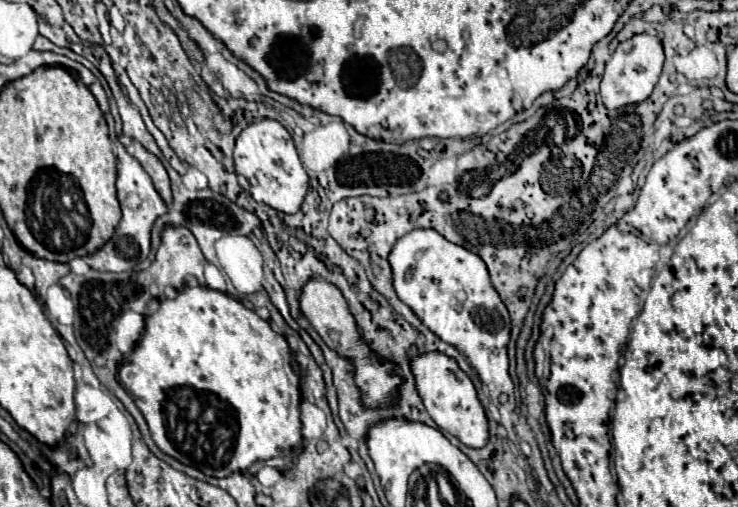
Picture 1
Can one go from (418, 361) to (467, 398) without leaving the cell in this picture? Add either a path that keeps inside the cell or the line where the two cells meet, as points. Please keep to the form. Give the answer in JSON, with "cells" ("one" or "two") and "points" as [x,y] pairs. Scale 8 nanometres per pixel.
{"cells":"one","points":[[440,381]]}

